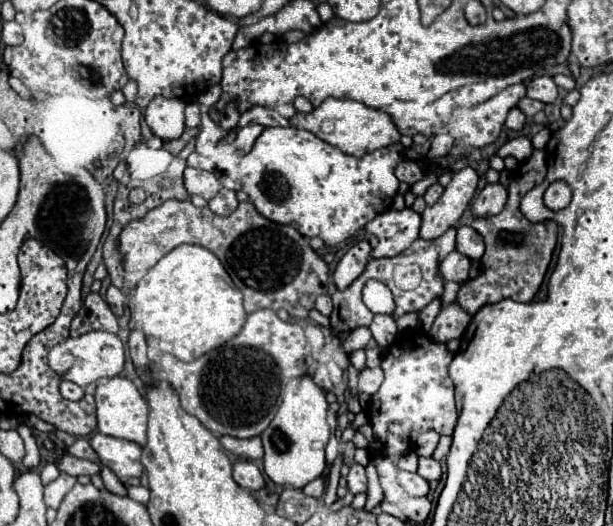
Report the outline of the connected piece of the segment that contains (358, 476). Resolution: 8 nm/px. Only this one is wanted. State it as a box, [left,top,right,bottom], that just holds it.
[347,465,367,495]

